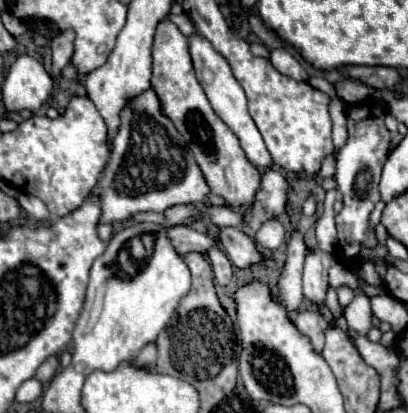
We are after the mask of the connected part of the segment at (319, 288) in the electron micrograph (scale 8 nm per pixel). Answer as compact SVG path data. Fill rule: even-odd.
M313 250L305 258L303 294L307 300L315 302L317 306L323 306L327 288L329 288L329 284L327 284L327 254L321 250Z

